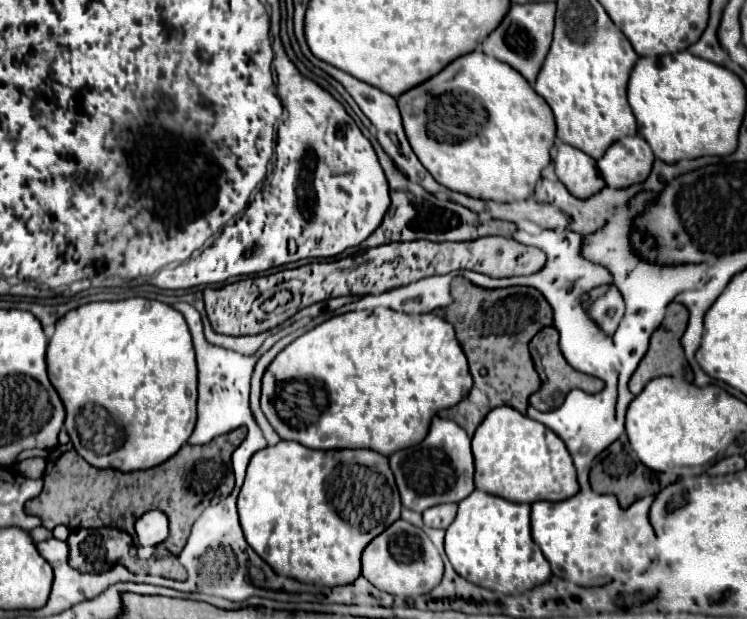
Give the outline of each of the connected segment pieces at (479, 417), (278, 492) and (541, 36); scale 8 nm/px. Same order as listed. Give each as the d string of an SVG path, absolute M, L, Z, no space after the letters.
M456 276L452 280L452 298L454 302L436 310L436 314L454 326L456 338L468 358L474 386L456 408L442 410L438 416L454 420L474 436L478 424L498 406L510 406L520 414L526 414L530 394L540 388L540 378L534 370L528 342L542 328L552 326L552 308L536 288L510 286L488 290L468 282L464 276Z
M282 440L276 446L268 446L260 452L256 452L252 456L252 462L248 466L246 472L246 480L244 486L240 490L238 496L238 514L240 514L240 524L246 539L246 542L254 548L254 552L266 562L270 564L270 568L280 574L280 576L288 576L300 582L308 582L308 584L320 584L320 586L346 586L352 584L358 576L360 576L360 556L364 552L364 548L378 536L382 534L390 524L394 524L400 518L400 496L398 496L398 488L394 482L394 474L388 466L388 458L372 452L372 450L312 450L306 448L302 444L296 442L288 442Z
M532 2L532 4L512 4L510 12L502 20L502 24L484 40L482 52L494 56L512 68L516 68L530 84L536 82L536 76L544 64L544 58L550 50L552 30L554 30L554 2Z

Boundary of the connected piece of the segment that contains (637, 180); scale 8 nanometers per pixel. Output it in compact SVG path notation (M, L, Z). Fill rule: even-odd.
M626 136L614 142L598 160L606 186L628 188L642 184L654 164L654 154L642 136Z

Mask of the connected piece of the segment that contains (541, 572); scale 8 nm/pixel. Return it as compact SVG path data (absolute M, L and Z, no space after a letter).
M474 490L458 504L458 516L446 530L446 556L468 582L502 594L520 594L550 580L552 570L532 539L532 504L514 504Z

